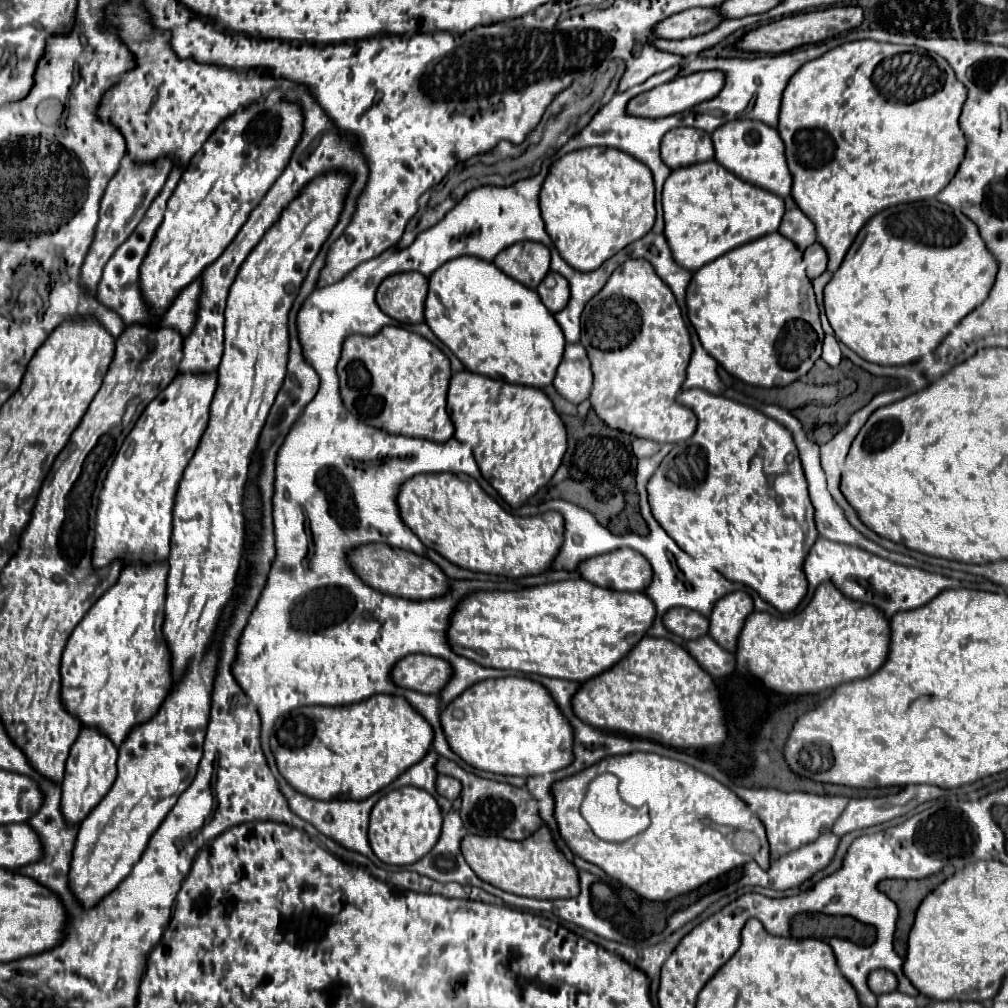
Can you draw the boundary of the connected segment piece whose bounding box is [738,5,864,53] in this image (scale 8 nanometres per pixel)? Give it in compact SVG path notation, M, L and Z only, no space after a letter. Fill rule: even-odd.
M846 5L846 7L830 7L824 11L812 11L812 13L798 13L780 21L774 21L770 25L762 25L756 31L750 31L740 43L738 47L744 51L760 51L760 53L784 53L790 49L796 49L800 45L806 43L818 43L824 41L828 37L834 37L838 33L850 31L854 27L858 27L864 21L864 9L862 7L854 7L854 5Z

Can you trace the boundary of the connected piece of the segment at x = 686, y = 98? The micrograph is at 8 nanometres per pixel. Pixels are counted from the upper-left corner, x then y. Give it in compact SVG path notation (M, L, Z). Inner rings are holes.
M698 71L698 73L684 75L684 77L676 77L674 81L668 81L664 85L658 85L654 89L634 97L628 103L628 113L636 115L636 117L652 117L652 119L682 113L682 111L688 111L706 99L714 99L720 93L720 89L724 87L724 83L726 83L726 77L722 71Z

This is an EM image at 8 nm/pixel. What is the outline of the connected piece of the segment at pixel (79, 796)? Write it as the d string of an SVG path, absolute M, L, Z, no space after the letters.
M82 727L78 741L74 741L70 749L62 781L62 813L70 823L80 823L100 803L104 793L110 791L116 779L116 759L118 749L108 735L100 733L96 727Z

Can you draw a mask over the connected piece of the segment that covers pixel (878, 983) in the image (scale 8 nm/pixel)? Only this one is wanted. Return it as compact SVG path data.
M874 971L870 973L868 977L868 987L876 993L876 995L882 995L882 993L892 993L898 989L898 979L892 971Z

